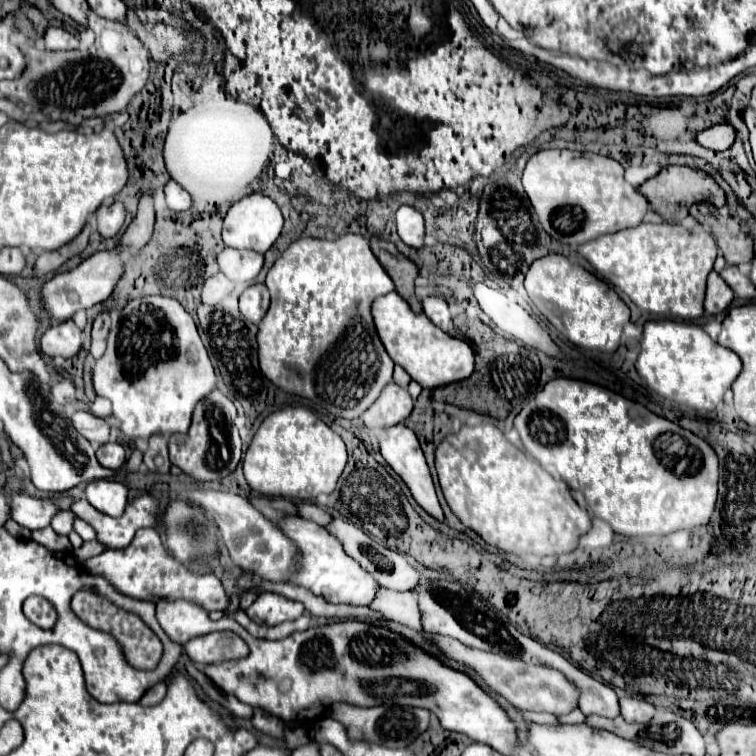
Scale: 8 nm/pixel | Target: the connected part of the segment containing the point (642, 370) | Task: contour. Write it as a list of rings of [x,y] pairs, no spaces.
[[[671,319],[649,320],[645,324],[641,354],[635,368],[647,386],[659,396],[685,404],[693,410],[715,410],[715,406],[723,400],[725,390],[731,388],[739,376],[741,360],[733,350],[713,342],[697,324]]]

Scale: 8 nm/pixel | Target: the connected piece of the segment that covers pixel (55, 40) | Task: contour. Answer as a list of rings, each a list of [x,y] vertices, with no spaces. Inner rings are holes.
[[[53,26],[47,28],[43,40],[45,40],[47,50],[75,50],[79,46],[79,40],[73,34],[61,28],[53,28]]]

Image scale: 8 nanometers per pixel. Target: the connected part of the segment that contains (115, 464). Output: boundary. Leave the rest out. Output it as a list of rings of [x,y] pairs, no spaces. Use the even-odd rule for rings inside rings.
[[[109,442],[109,444],[103,444],[99,446],[97,450],[97,460],[101,466],[105,468],[111,468],[111,470],[117,470],[125,464],[125,450],[121,444],[117,442]]]

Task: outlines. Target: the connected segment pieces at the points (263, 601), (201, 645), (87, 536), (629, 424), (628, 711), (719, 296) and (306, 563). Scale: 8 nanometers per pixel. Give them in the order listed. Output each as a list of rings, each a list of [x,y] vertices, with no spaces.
[[[275,592],[259,594],[257,602],[245,610],[245,614],[253,622],[263,626],[277,626],[287,620],[297,620],[303,612],[305,612],[305,606],[301,602],[293,602]]]
[[[211,632],[207,636],[193,638],[185,644],[185,652],[199,666],[249,656],[247,644],[235,632]]]
[[[75,518],[73,520],[73,528],[77,530],[77,534],[83,538],[83,540],[93,540],[95,538],[95,530],[91,530],[91,526],[87,522],[81,522],[81,518]]]
[[[555,378],[515,416],[515,428],[525,450],[543,466],[551,464],[571,488],[581,490],[589,512],[609,522],[623,536],[665,536],[681,528],[707,524],[713,514],[719,478],[719,462],[713,448],[693,432],[621,394],[583,380]]]
[[[621,698],[619,704],[625,722],[649,722],[655,714],[655,706],[641,698]]]
[[[711,272],[707,278],[707,296],[705,296],[705,312],[707,314],[719,314],[723,312],[733,300],[733,290],[727,286],[727,282],[721,280],[717,272]]]
[[[299,516],[281,520],[279,528],[289,538],[293,538],[293,542],[297,542],[297,548],[301,550],[297,574],[293,574],[293,578],[291,578],[293,584],[309,588],[313,594],[323,596],[327,602],[333,602],[333,604],[369,606],[373,602],[373,598],[381,590],[381,584],[367,570],[363,570],[359,562],[355,562],[353,558],[349,558],[345,554],[341,542],[331,532],[327,532],[323,526],[319,526],[311,520],[299,518]]]

